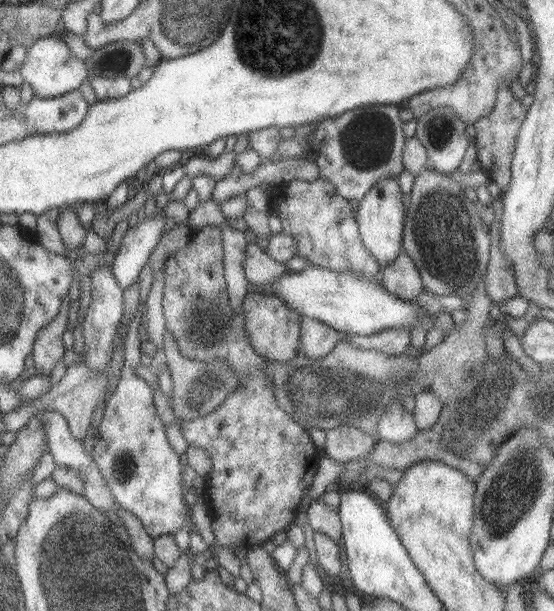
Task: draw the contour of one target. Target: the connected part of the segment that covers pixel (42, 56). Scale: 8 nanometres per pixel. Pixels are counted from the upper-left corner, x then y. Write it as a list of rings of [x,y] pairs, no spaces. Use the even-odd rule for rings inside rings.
[[[53,33],[39,38],[25,51],[25,57],[18,71],[22,82],[27,82],[31,87],[32,96],[39,99],[58,97],[73,91],[87,79],[83,60],[73,58],[67,45]]]

